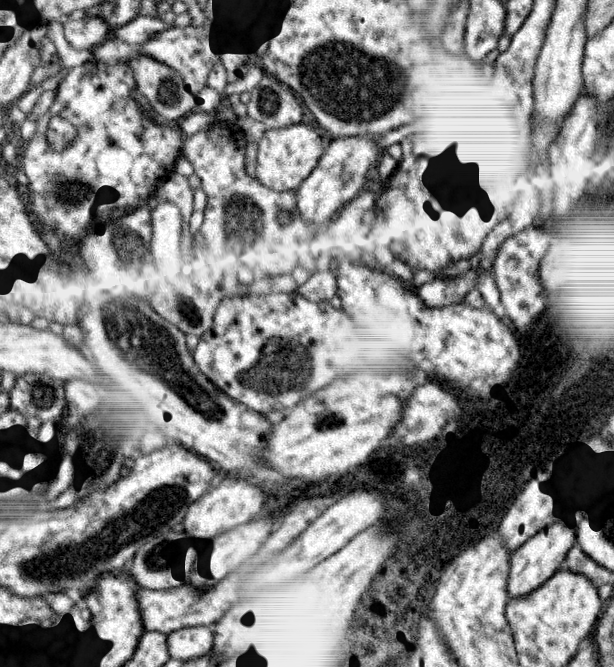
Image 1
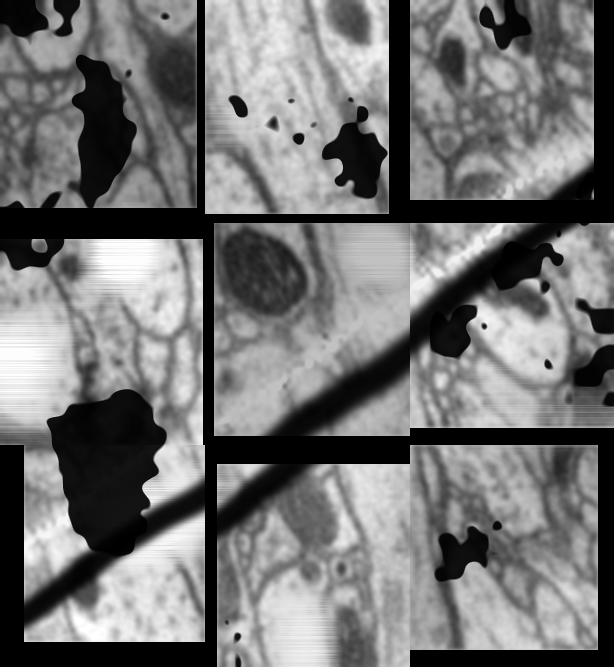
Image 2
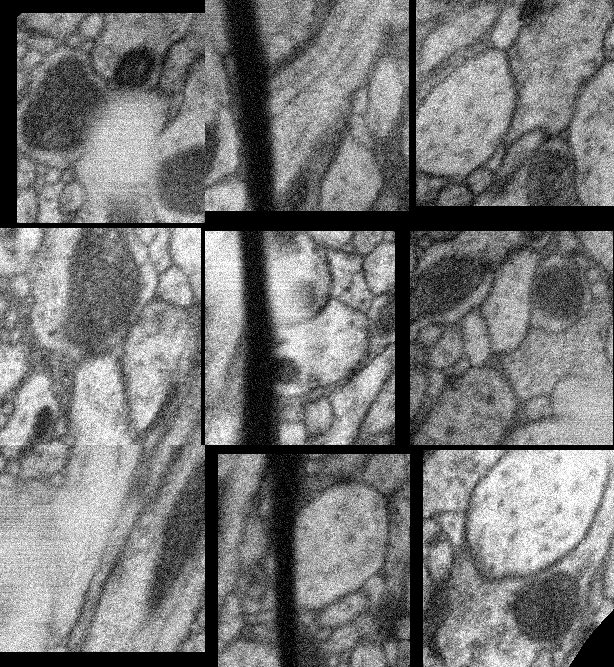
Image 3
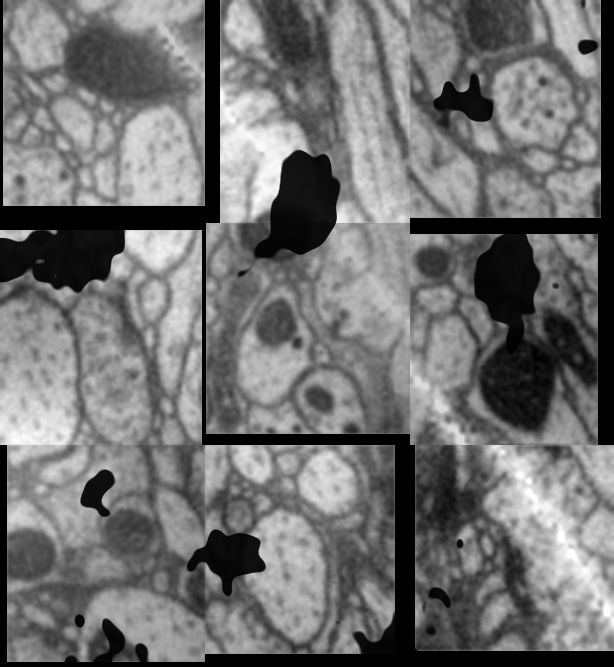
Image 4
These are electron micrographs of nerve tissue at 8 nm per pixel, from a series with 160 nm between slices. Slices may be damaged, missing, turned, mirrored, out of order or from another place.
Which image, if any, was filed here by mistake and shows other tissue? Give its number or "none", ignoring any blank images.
1

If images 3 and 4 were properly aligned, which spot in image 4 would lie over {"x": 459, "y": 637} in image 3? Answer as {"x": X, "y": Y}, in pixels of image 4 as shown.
{"x": 11, "y": 183}

